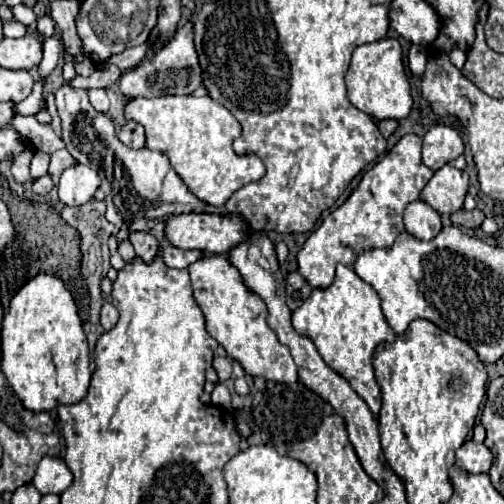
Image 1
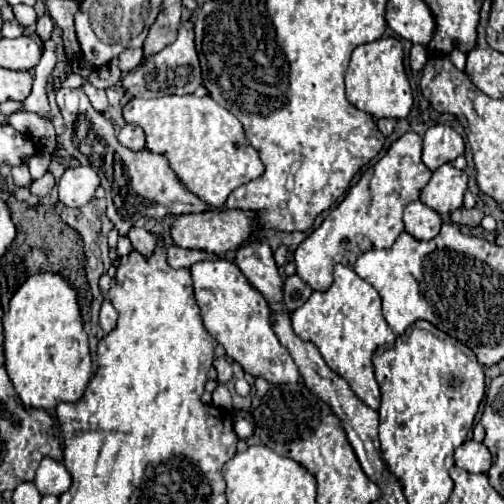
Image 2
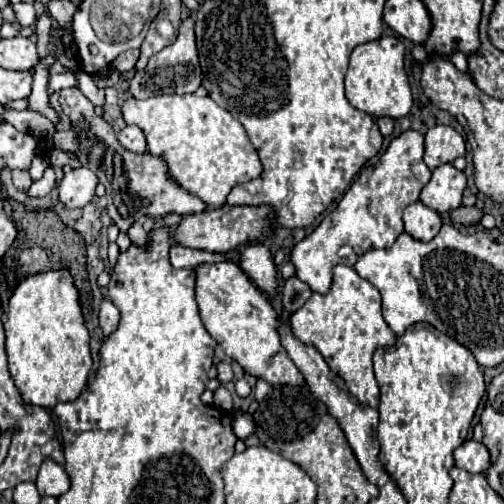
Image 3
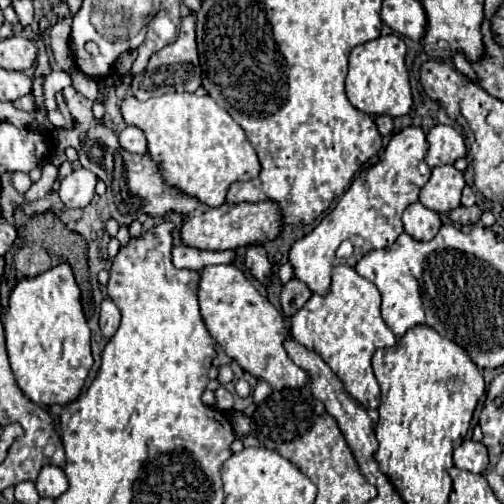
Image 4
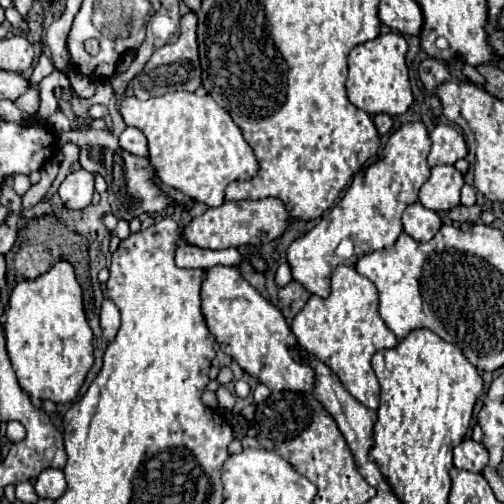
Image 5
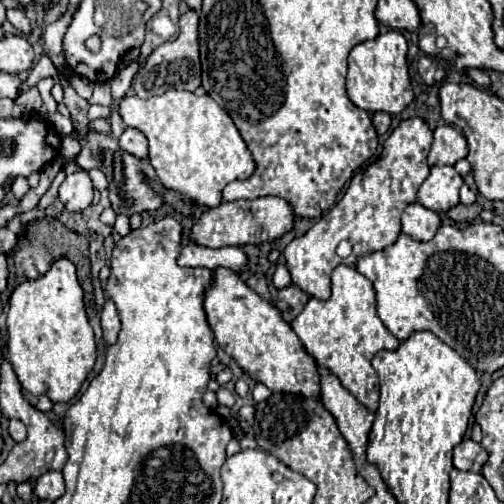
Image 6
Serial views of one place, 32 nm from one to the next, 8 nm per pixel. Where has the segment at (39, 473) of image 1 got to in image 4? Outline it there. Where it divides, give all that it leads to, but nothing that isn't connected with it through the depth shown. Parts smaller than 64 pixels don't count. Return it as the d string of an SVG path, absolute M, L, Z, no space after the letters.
M52 464L44 466L38 480L36 480L36 490L42 498L58 498L68 490L68 480L62 468L56 468Z

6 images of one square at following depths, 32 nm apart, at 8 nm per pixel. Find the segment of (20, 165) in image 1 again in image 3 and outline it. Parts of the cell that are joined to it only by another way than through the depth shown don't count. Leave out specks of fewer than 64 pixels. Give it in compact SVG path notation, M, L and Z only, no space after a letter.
M14 170L14 172L12 172L12 180L14 180L14 186L16 186L18 190L28 190L30 184L32 184L30 174L28 174L26 170Z

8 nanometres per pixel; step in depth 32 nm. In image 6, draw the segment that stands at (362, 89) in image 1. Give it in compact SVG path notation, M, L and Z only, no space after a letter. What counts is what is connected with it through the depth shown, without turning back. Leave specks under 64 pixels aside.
M388 30L384 34L378 34L374 40L366 40L354 46L348 56L346 76L348 98L362 110L368 110L370 114L380 110L388 114L402 112L414 98L406 64L406 52L408 52L406 38L398 30Z

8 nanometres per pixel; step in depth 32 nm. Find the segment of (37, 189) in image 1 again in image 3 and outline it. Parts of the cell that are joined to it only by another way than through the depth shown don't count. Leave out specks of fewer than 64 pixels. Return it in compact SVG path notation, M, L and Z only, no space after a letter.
M48 166L44 170L44 176L30 186L28 196L32 196L32 198L44 198L54 188L54 184L56 184L56 174L54 174L54 168Z

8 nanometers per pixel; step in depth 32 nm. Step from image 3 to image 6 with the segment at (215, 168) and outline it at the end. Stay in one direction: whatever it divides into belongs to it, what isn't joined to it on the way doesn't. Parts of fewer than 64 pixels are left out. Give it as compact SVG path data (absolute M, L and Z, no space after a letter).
M170 90L166 94L142 100L124 96L120 116L126 126L140 130L150 142L150 164L158 180L188 200L214 208L222 202L222 190L232 180L246 180L254 172L254 160L232 118L208 96Z

